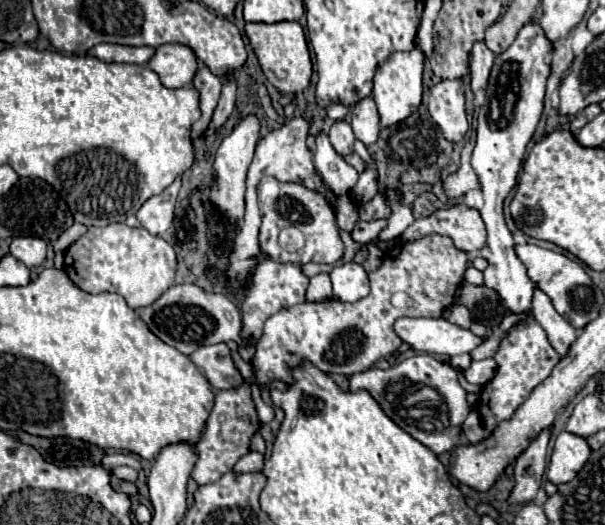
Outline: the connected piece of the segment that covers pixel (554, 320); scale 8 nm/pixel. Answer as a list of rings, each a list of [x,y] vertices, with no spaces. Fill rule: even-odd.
[[[534,284],[534,296],[532,296],[532,308],[530,308],[532,316],[536,318],[536,322],[546,330],[550,344],[554,346],[554,350],[564,356],[568,346],[576,340],[578,332],[570,326],[570,322],[566,322],[566,318],[562,318],[550,298]]]

